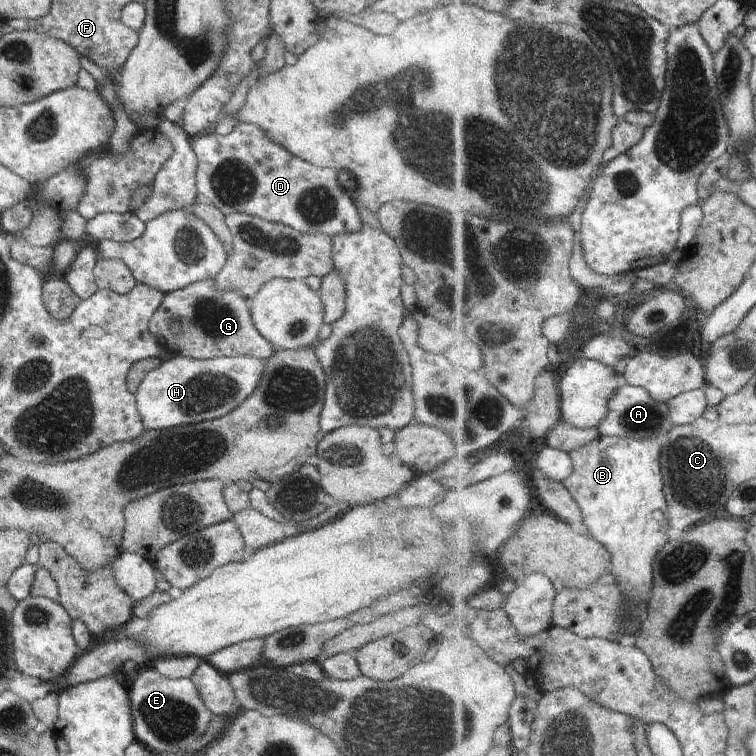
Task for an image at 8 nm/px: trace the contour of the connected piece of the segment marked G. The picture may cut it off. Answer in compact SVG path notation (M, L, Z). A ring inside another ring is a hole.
M215 279L198 281L166 293L149 322L149 331L164 351L193 359L249 356L270 358L276 349L254 326L246 300L234 291L216 288Z

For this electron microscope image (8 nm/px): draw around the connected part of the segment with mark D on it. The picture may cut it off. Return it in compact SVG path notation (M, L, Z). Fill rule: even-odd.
M239 122L227 135L216 132L198 135L191 142L197 158L195 185L200 196L212 203L223 215L246 213L273 223L284 223L304 233L320 233L330 238L362 226L352 196L338 183L337 170L317 167L293 155L274 142L259 126Z

